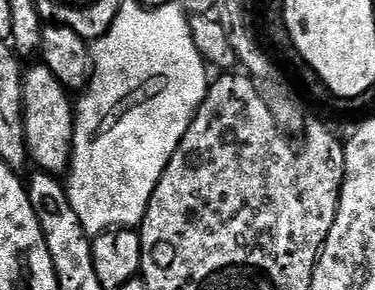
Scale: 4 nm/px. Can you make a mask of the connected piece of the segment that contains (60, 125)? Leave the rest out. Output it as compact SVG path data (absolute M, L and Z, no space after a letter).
M37 64L23 71L24 75L24 131L28 140L28 153L33 163L37 162L39 169L46 174L63 175L72 165L72 141L74 140L74 128L76 127L76 112L74 102L69 91L50 72L50 68L43 64Z

